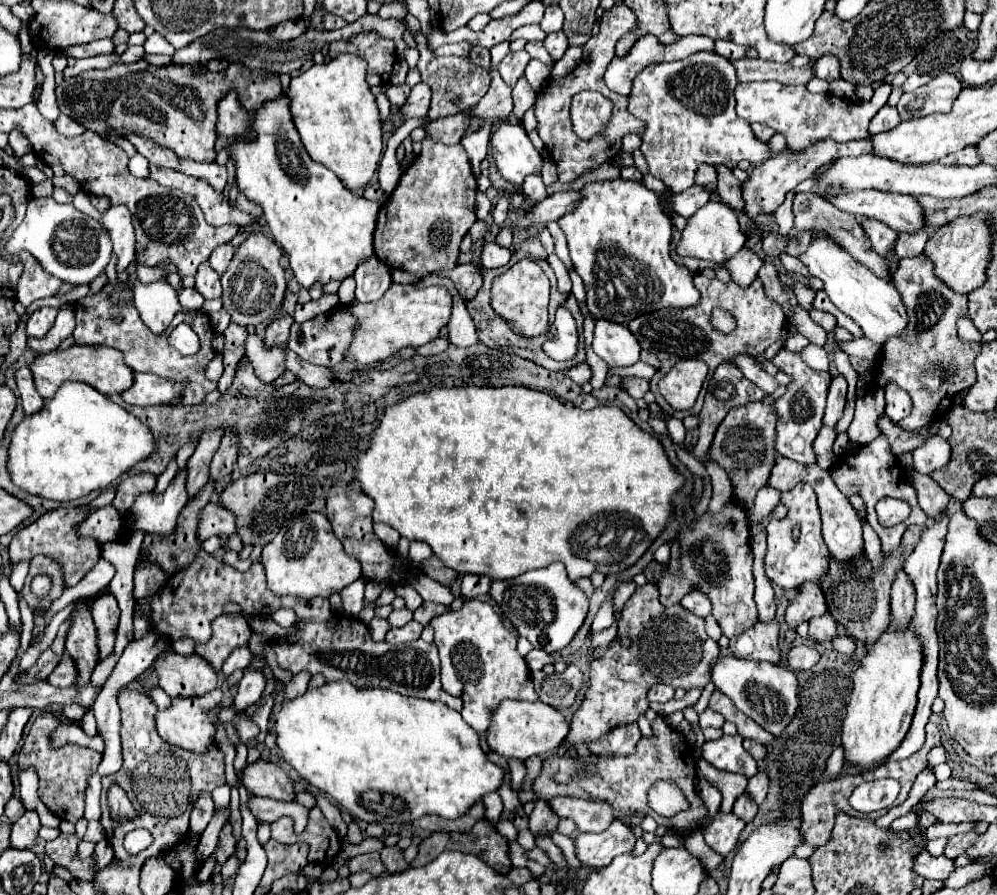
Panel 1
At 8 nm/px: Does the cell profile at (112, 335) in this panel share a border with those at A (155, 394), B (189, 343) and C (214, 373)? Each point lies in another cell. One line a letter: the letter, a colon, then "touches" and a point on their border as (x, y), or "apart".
A: touches (165, 378)
B: touches (193, 332)
C: touches (205, 369)

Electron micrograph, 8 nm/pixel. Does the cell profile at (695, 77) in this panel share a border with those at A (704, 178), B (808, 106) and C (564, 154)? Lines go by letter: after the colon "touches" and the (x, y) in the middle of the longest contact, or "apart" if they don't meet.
A: touches (699, 167)
B: touches (735, 107)
C: touches (634, 116)

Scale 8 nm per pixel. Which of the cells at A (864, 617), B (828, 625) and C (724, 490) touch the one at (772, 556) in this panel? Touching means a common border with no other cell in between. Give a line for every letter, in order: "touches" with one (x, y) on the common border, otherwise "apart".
A: touches (826, 570)
B: apart
C: apart

